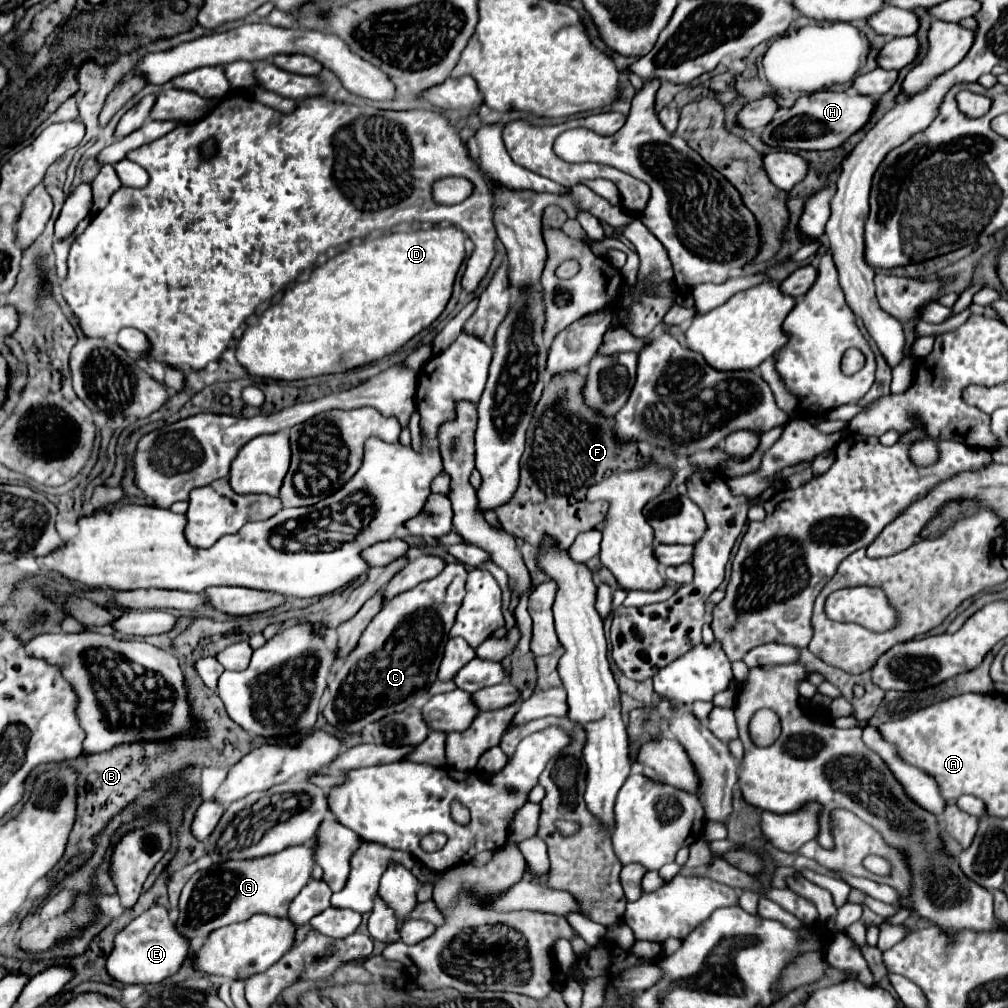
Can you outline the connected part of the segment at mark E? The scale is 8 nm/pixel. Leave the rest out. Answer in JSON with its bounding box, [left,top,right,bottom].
[107,906,187,984]

